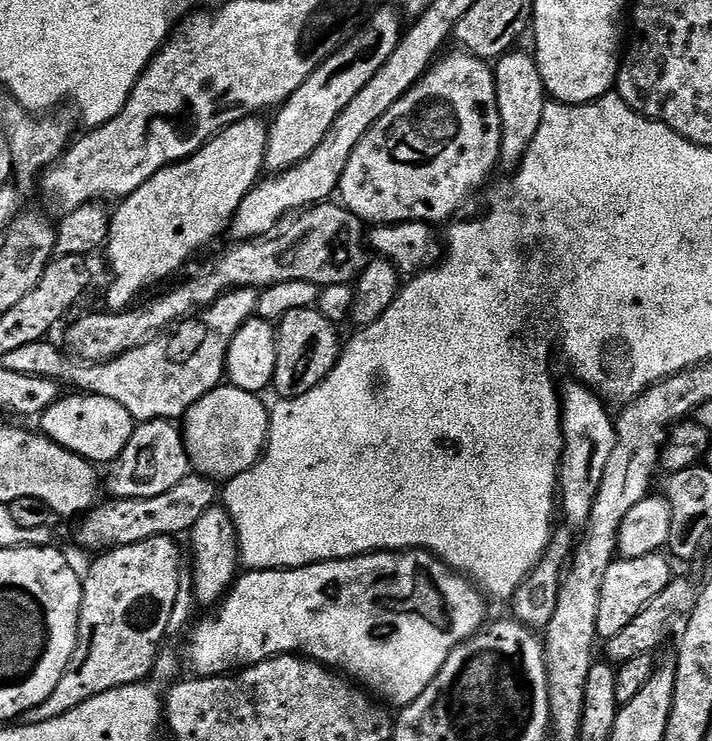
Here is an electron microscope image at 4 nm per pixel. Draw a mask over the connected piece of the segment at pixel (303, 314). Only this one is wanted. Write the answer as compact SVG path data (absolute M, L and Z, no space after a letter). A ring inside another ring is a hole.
M319 307L290 310L290 314L278 321L278 366L274 370L272 388L277 397L293 400L318 386L334 370L340 360L342 339L337 325L331 324L324 317Z

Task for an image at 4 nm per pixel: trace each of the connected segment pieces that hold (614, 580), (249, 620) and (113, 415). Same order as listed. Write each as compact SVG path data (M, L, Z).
M663 551L646 554L642 558L618 558L613 562L610 570L606 570L606 579L602 581L602 594L598 598L596 635L601 641L614 638L614 634L618 634L628 623L634 622L634 618L642 614L644 607L654 598L658 598L662 590L666 590L666 586L674 578L671 563L673 561Z
M409 548L399 552L368 552L365 556L353 556L351 560L327 560L321 564L311 564L305 568L271 568L265 572L245 571L237 575L233 585L228 589L223 600L219 601L215 609L216 616L208 616L205 620L197 619L191 629L192 637L188 640L188 660L197 677L223 676L237 670L243 670L252 664L260 664L272 656L286 656L299 654L305 658L319 660L321 664L339 670L345 677L359 682L369 693L381 692L392 704L407 706L413 704L420 695L434 682L438 670L450 658L450 654L464 640L469 640L485 627L488 616L488 604L485 593L467 576L454 568L448 567L439 560L433 552L425 552L419 548Z
M72 394L55 400L39 417L39 431L49 436L54 442L61 444L66 450L84 456L87 460L104 466L117 460L132 437L134 421L126 406L114 402L110 398L91 394Z

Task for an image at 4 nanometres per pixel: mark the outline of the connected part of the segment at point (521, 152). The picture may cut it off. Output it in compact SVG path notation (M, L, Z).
M511 50L495 61L496 93L500 110L500 164L515 169L522 162L530 142L534 142L534 134L538 134L538 126L544 121L544 111L550 103L550 97L544 88L542 74L538 62L531 51L518 52Z

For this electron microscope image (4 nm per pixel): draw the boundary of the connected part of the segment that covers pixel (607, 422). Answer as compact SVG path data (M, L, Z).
M569 379L568 385L559 389L560 429L564 435L564 452L560 456L560 474L558 477L558 508L569 525L576 530L588 527L590 512L594 510L594 500L602 487L602 474L606 474L606 465L610 454L614 454L616 445L616 425L613 413L608 413L609 405L587 384Z

